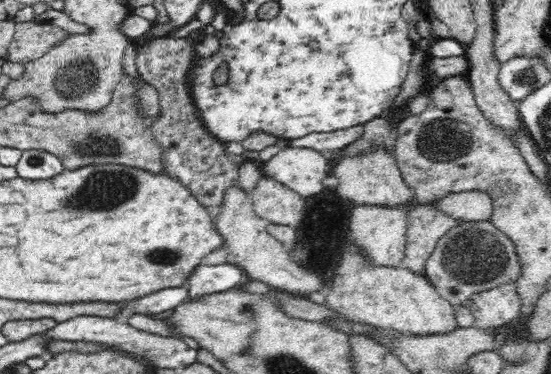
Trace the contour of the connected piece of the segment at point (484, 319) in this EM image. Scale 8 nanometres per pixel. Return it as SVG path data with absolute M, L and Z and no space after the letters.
M506 281L501 285L474 293L469 298L476 328L504 328L521 315L522 297L517 281Z

